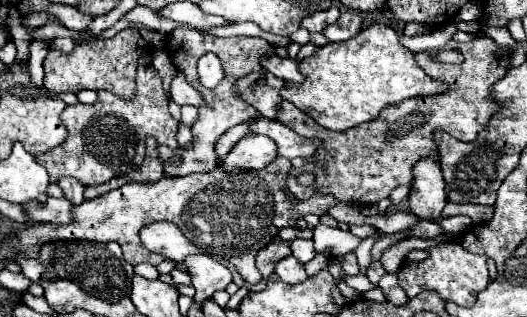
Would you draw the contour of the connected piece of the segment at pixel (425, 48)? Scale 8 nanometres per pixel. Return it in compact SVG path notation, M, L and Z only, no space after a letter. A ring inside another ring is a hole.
M450 24L446 28L434 30L434 32L424 34L424 36L412 36L412 38L402 36L400 42L402 42L402 46L406 46L412 52L436 52L448 44L448 40L452 38L454 32L456 32L456 26Z

